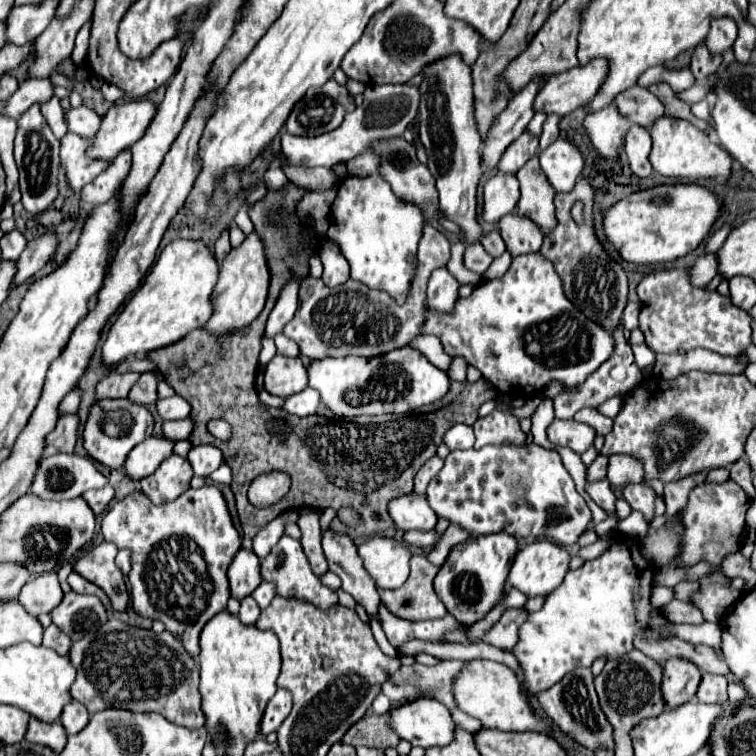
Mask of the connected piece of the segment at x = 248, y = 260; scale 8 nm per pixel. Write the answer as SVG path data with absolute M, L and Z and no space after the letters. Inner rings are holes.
M251 233L237 249L231 249L231 253L225 257L221 265L219 281L211 297L213 315L205 323L205 331L215 337L225 337L235 333L237 329L245 329L261 313L265 305L267 289L269 289L269 269L265 263L263 245L259 237Z

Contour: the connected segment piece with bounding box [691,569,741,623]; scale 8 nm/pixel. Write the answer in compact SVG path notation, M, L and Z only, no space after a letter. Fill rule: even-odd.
M715 569L699 579L699 589L691 597L691 603L703 613L705 621L717 623L721 613L725 613L725 609L733 605L737 597L741 597L741 593L731 589L731 579L723 571Z

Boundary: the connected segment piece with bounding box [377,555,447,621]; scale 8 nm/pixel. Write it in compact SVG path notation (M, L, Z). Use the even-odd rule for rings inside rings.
M413 555L411 573L399 589L377 589L381 603L397 617L409 621L435 619L447 613L445 605L433 591L433 577L437 567L431 565L425 555Z

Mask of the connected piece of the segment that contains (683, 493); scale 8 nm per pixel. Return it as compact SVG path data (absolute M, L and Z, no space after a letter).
M695 473L693 477L685 477L681 481L671 481L669 485L665 485L665 491L663 491L663 499L665 499L665 505L667 505L665 517L675 515L677 511L681 511L687 505L689 491L693 487L701 485L705 481L705 475L707 473Z

